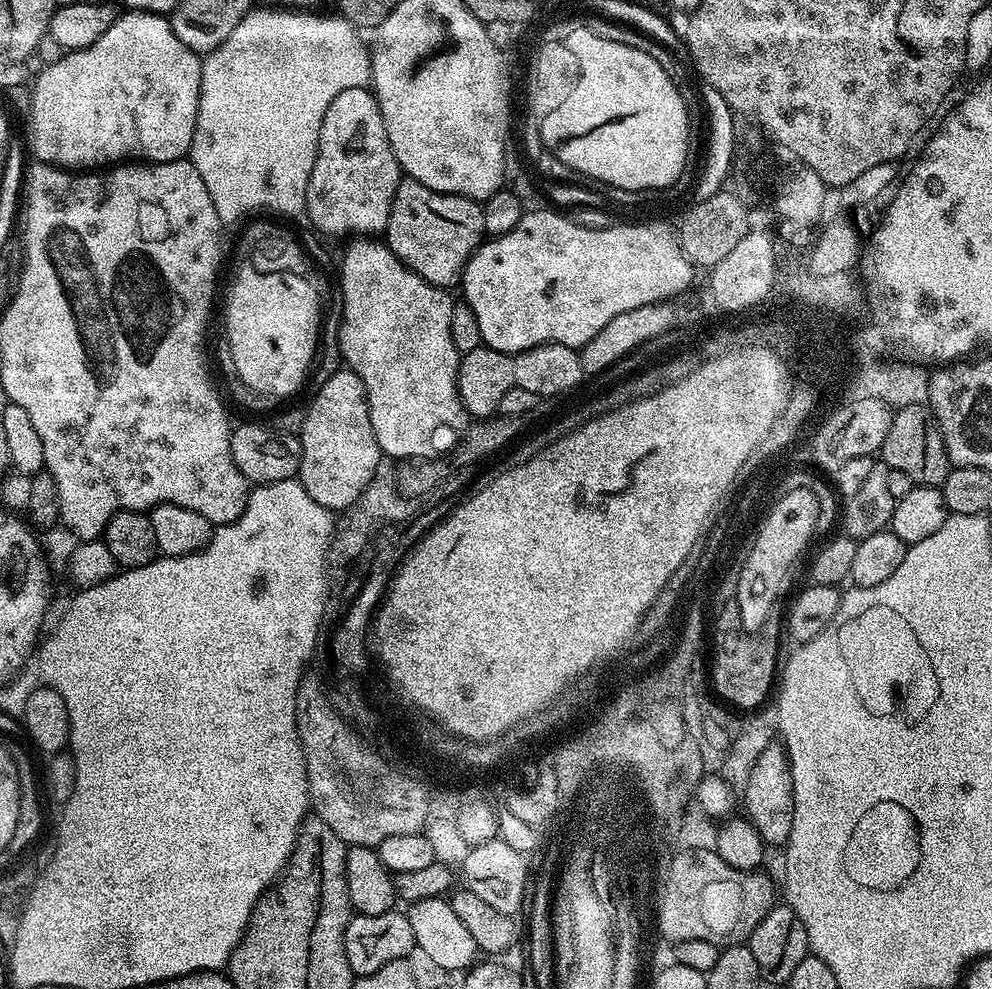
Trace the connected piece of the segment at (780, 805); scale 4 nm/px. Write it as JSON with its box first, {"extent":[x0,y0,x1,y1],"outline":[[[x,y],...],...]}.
{"extent":[742,742,798,845],"outline":[[[771,742],[765,746],[753,766],[754,770],[742,785],[743,811],[752,820],[752,825],[758,830],[765,845],[787,845],[790,830],[794,826],[795,796],[798,789],[792,781],[792,767],[783,743]]]}

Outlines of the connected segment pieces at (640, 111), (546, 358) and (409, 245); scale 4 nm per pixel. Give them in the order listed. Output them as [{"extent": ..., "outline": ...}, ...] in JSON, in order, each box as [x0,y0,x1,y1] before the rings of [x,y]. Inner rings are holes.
[{"extent":[544,32,690,194],"outline":[[[572,32],[568,44],[572,44],[576,56],[584,56],[584,80],[580,80],[580,88],[548,116],[548,124],[544,124],[546,146],[551,146],[558,160],[576,174],[599,180],[609,188],[622,188],[629,194],[670,187],[685,172],[687,164],[684,163],[690,159],[687,110],[677,81],[655,60],[632,52],[632,46],[620,48],[620,44],[608,44],[607,38],[596,40],[596,32],[593,36],[588,36],[588,32]]]},{"extent":[456,344,584,417],"outline":[[[539,344],[527,348],[525,352],[499,352],[481,346],[461,355],[456,375],[456,389],[460,401],[467,409],[491,417],[499,409],[502,394],[506,394],[506,390],[521,388],[530,390],[530,394],[535,396],[547,398],[547,396],[560,396],[563,392],[578,387],[580,380],[584,379],[580,353],[570,346]]]},{"extent":[386,179,485,290],"outline":[[[401,179],[390,206],[386,243],[390,251],[426,283],[445,290],[451,289],[451,284],[459,285],[468,260],[485,236],[484,209],[477,201],[435,192],[416,180]]]}]

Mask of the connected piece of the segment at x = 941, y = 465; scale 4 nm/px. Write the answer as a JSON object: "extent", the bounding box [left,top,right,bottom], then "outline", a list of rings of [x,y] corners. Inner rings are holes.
{"extent":[878,403,950,486],"outline":[[[923,403],[906,405],[893,411],[890,430],[882,442],[878,456],[883,463],[894,470],[902,470],[916,486],[940,486],[948,477],[950,461],[944,448],[944,439],[935,419]]]}

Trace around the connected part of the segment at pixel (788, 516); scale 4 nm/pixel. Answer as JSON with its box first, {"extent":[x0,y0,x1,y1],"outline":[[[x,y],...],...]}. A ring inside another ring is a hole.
{"extent":[740,488,821,632],"outline":[[[805,488],[803,492],[793,492],[786,500],[776,507],[776,512],[769,517],[761,532],[760,540],[752,553],[752,560],[748,561],[740,582],[740,603],[743,604],[746,632],[756,632],[762,622],[766,622],[766,614],[777,607],[776,599],[780,596],[780,587],[788,576],[788,571],[796,564],[796,559],[808,548],[812,535],[816,532],[816,524],[821,523],[820,511],[817,510],[814,494]]]}

